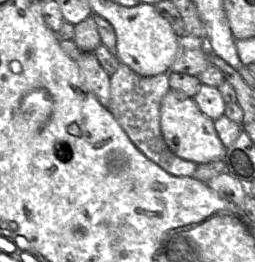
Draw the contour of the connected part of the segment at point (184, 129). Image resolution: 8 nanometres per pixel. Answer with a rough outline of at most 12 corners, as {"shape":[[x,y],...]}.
{"shape":[[169,90],[160,128],[169,149],[196,164],[225,160],[214,120]]}

